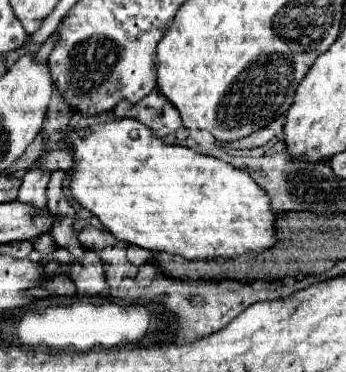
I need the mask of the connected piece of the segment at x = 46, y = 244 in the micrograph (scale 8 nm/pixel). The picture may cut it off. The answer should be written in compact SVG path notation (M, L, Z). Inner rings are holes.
M44 233L42 237L36 237L34 249L36 249L38 253L54 253L54 251L56 251L56 243L54 243L54 239L52 239L50 233Z

